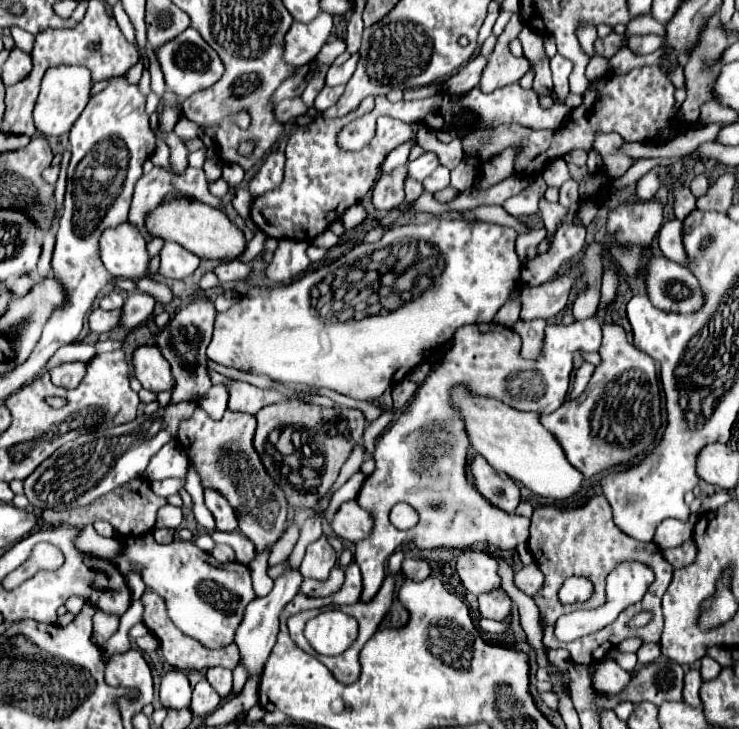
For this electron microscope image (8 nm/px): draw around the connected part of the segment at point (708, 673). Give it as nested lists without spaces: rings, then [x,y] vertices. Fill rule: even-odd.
[[[702,657],[700,659],[700,673],[702,673],[702,679],[704,681],[708,681],[708,679],[714,679],[718,673],[720,673],[720,665],[714,661],[714,659],[710,659],[710,657]]]

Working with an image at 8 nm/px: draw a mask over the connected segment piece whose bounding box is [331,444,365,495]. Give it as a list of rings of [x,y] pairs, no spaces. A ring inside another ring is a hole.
[[[361,444],[354,446],[351,455],[346,463],[342,466],[339,476],[331,487],[332,495],[342,486],[348,479],[360,469],[361,464],[364,462],[364,450]]]

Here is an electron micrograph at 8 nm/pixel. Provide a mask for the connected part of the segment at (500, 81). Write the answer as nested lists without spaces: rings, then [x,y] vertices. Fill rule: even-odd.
[[[514,13],[512,19],[508,21],[504,33],[498,37],[494,51],[488,57],[488,63],[486,63],[480,83],[478,83],[480,91],[492,93],[494,89],[516,83],[530,69],[530,61],[526,57],[514,57],[508,51],[508,43],[512,39],[516,39],[520,29],[522,29],[522,17],[520,17],[520,13]]]

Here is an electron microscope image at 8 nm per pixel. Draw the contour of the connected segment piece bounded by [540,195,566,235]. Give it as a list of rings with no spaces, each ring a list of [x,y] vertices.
[[[544,195],[540,197],[540,209],[544,209],[544,211],[540,211],[540,217],[542,217],[542,221],[544,221],[546,229],[548,229],[548,235],[550,235],[550,233],[554,233],[558,221],[566,215],[566,209],[560,203],[546,201]]]

